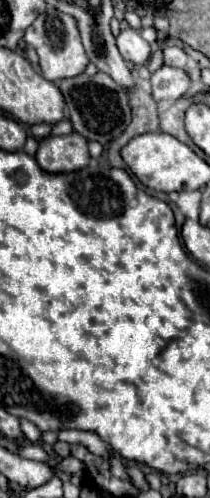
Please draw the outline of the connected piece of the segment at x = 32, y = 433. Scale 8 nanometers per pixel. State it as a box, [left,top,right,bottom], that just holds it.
[21,418,41,442]

